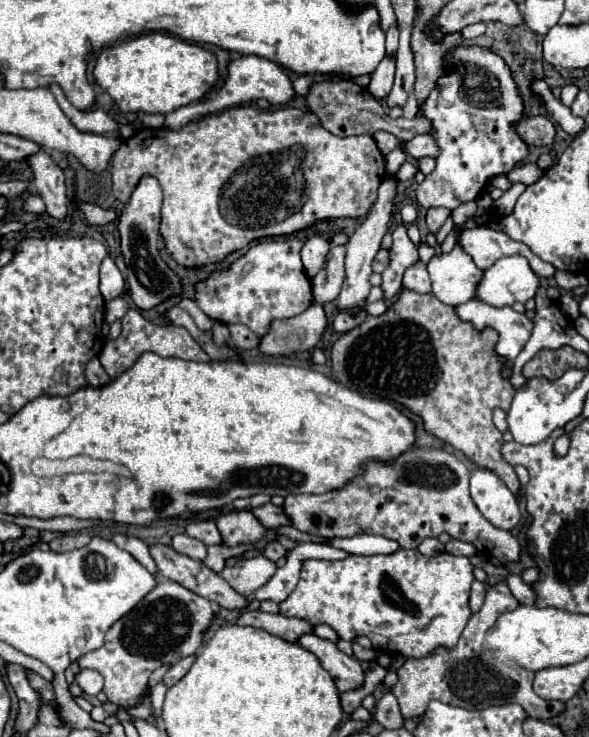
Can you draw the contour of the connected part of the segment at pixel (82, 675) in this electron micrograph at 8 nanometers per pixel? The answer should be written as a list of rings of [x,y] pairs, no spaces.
[[[79,669],[75,681],[87,695],[97,695],[103,689],[103,677],[93,669]]]

